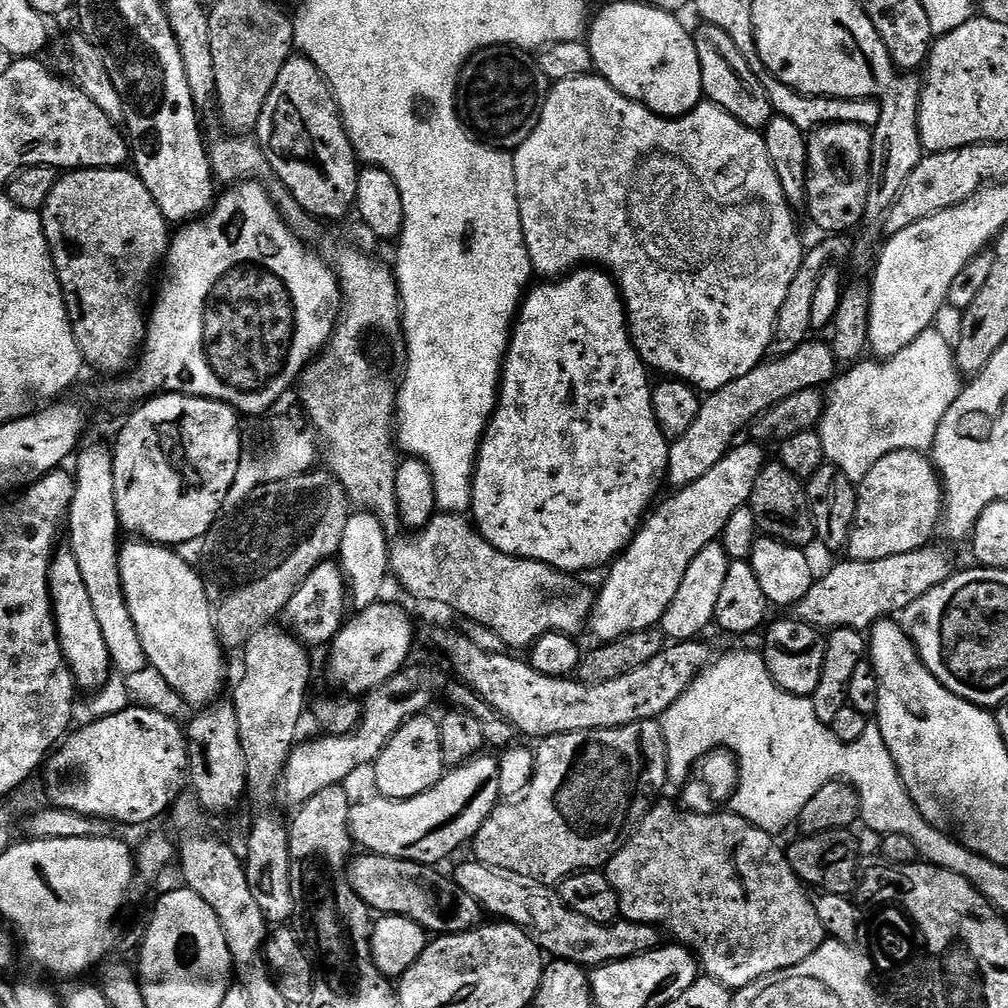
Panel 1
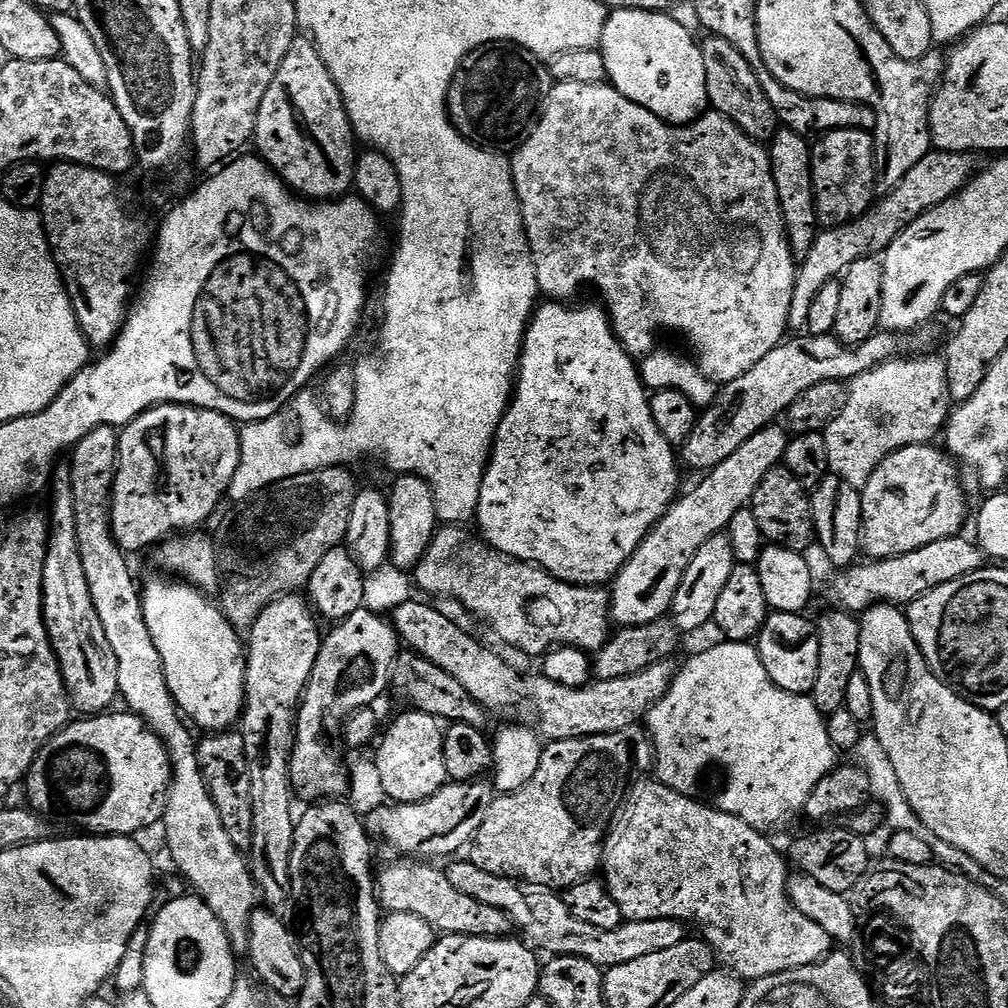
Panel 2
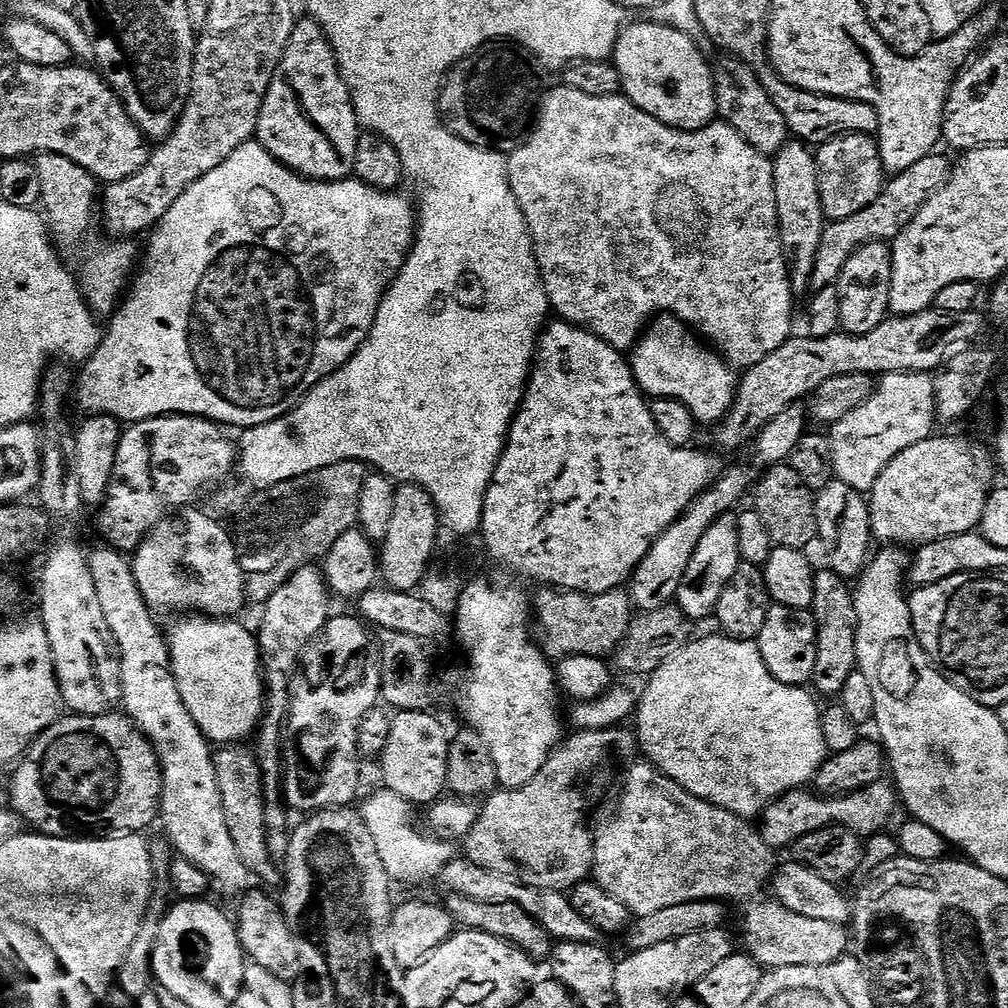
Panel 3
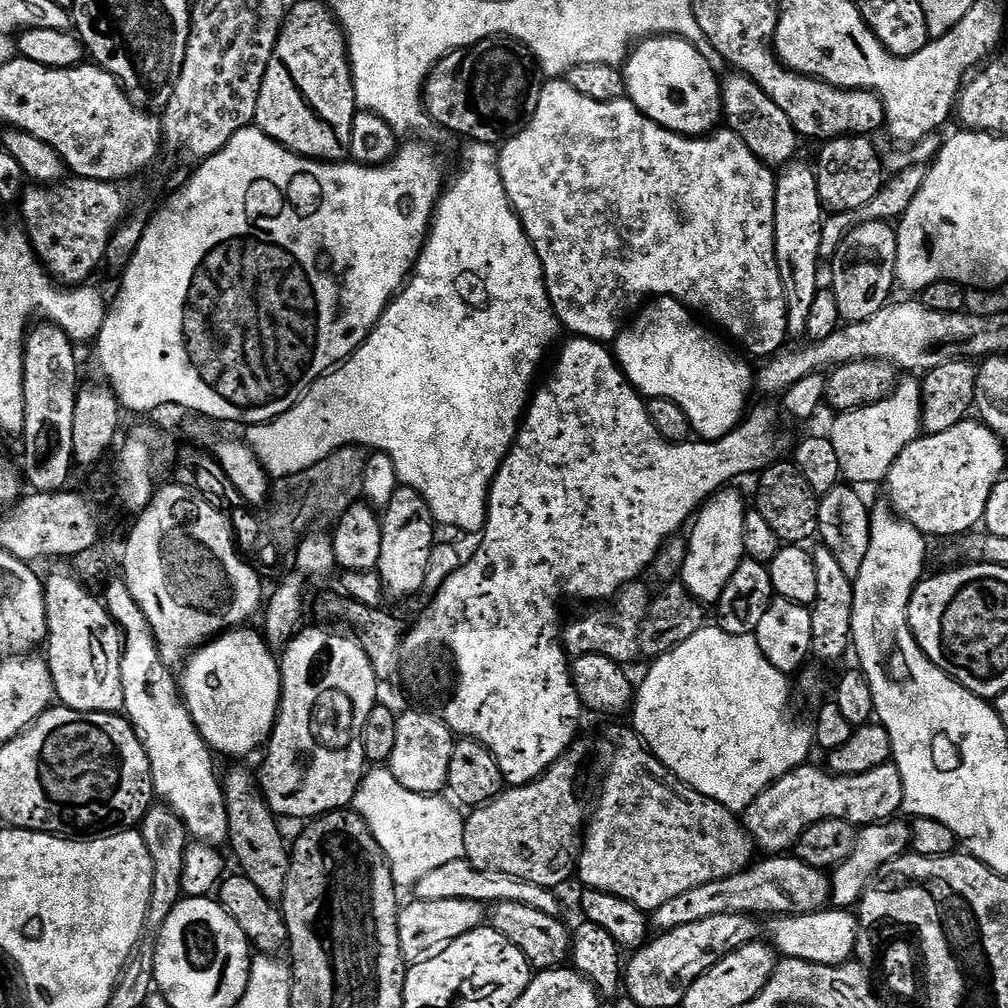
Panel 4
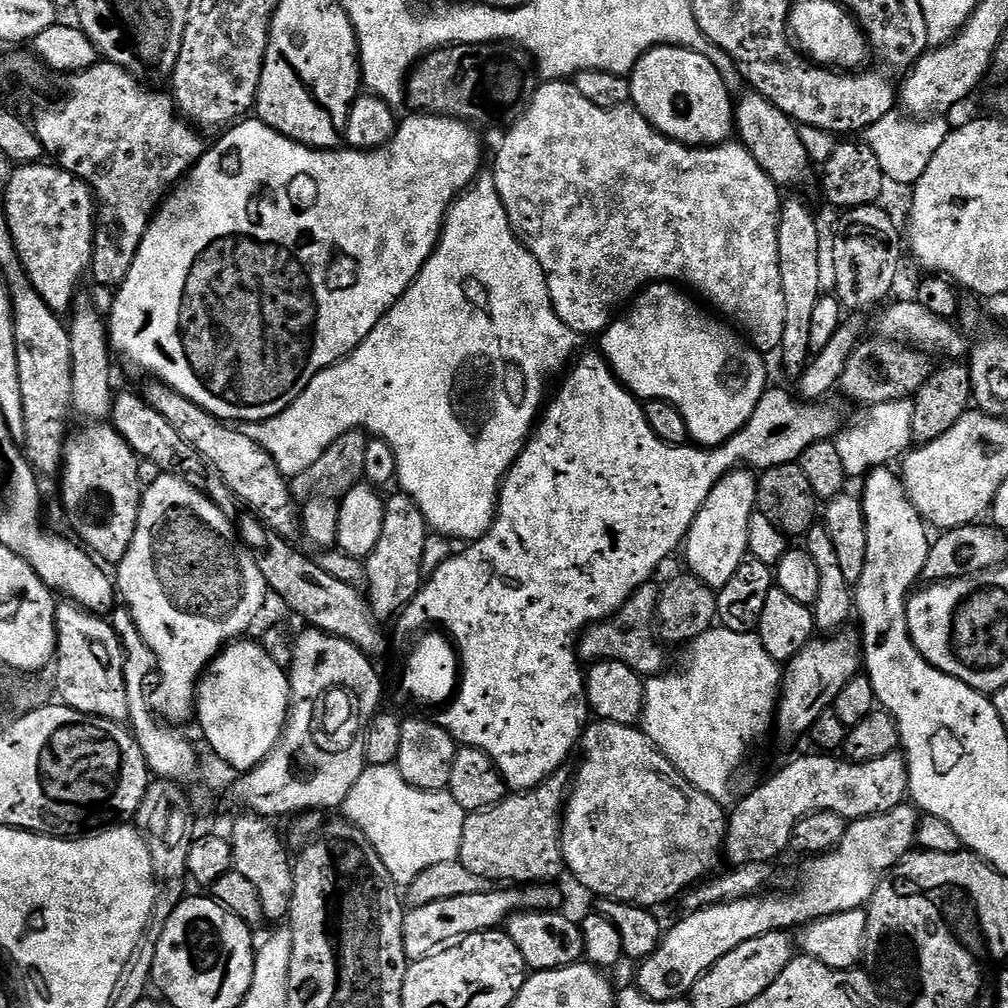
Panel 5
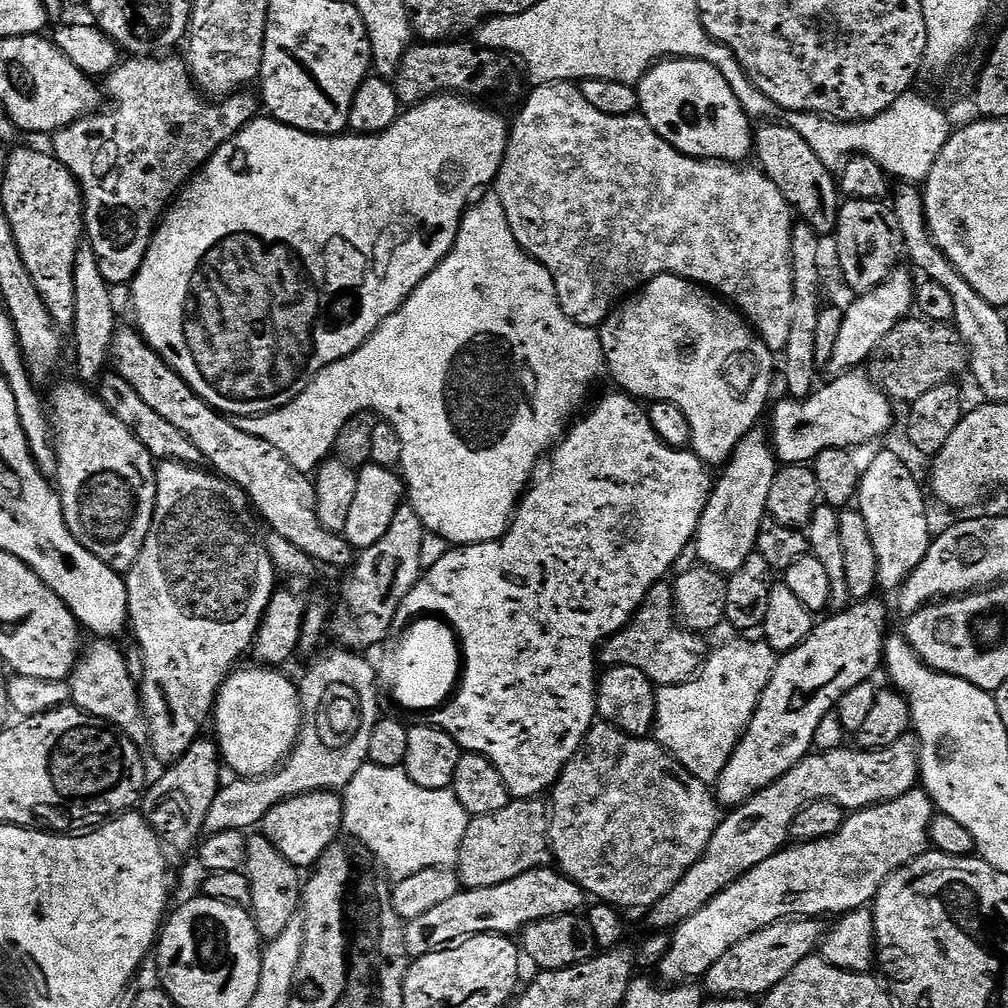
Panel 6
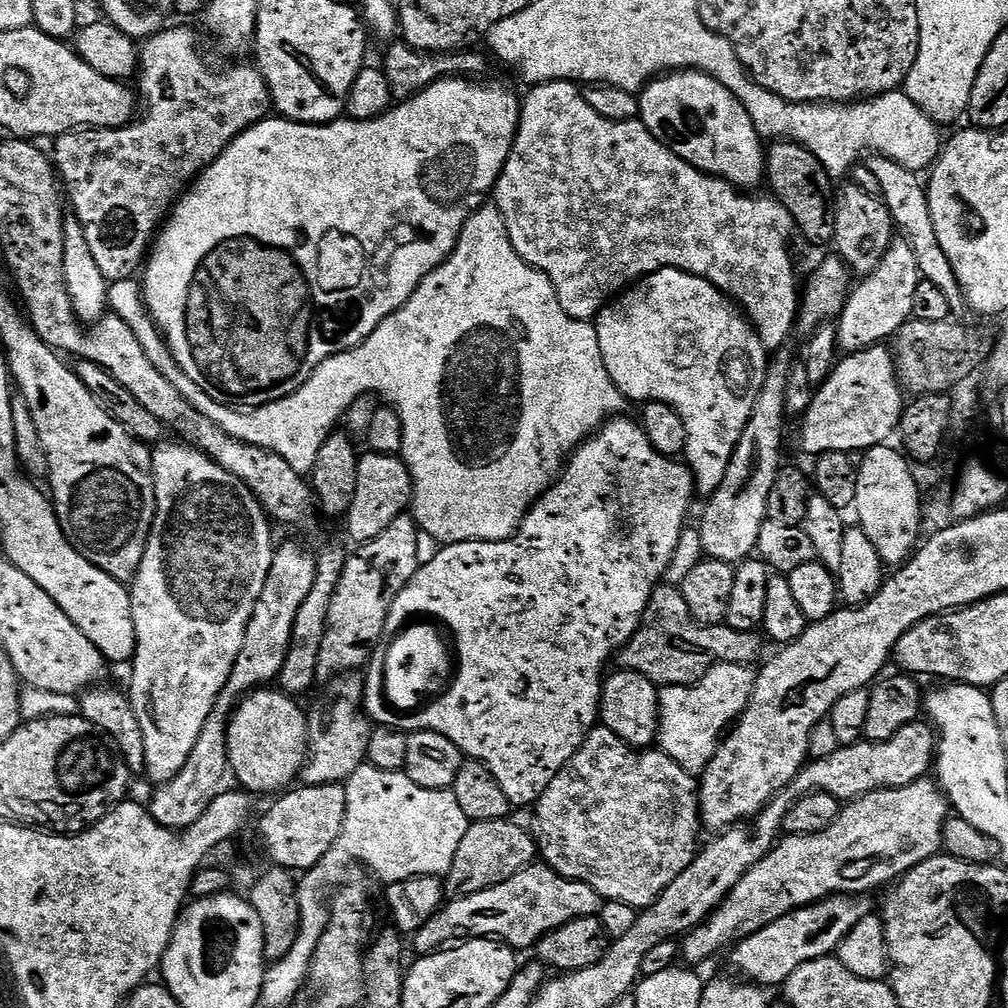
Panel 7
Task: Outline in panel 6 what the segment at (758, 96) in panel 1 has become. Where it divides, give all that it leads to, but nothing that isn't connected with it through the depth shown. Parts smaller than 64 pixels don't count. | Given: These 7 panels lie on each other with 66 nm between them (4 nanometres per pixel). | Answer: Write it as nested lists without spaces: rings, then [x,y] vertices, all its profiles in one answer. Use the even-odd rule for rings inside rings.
[[[764,122],[754,132],[754,160],[760,171],[766,173],[770,182],[782,194],[793,213],[817,234],[831,233],[836,227],[838,211],[838,180],[833,169],[822,166],[822,160],[810,150],[806,140],[797,136],[783,123]]]

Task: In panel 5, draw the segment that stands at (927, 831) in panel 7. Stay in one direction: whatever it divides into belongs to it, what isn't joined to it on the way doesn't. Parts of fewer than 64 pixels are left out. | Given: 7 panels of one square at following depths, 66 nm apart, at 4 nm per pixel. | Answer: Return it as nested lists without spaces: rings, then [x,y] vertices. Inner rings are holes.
[[[905,802],[894,810],[886,810],[886,814],[874,814],[861,820],[853,820],[848,825],[842,842],[833,852],[824,852],[820,856],[805,859],[804,873],[800,876],[800,889],[788,892],[785,896],[768,896],[757,894],[747,896],[744,900],[729,900],[727,904],[715,904],[697,912],[688,912],[673,926],[663,933],[658,950],[654,950],[645,960],[639,961],[636,972],[635,987],[646,998],[658,1002],[670,1002],[687,997],[692,987],[708,973],[716,963],[730,950],[738,950],[742,942],[750,942],[750,938],[758,938],[762,934],[770,934],[777,930],[796,930],[823,916],[833,916],[846,910],[864,908],[872,899],[876,883],[881,876],[887,876],[905,856],[917,847],[916,833],[920,827],[920,816],[911,803]]]

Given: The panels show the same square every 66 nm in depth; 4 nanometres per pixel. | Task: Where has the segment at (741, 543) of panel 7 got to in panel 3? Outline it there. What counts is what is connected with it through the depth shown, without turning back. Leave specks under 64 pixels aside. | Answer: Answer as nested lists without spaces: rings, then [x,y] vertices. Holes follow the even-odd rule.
[[[728,514],[717,517],[702,534],[686,566],[686,574],[682,574],[676,586],[675,603],[689,621],[696,622],[715,609],[718,598],[722,598],[722,590],[726,590],[726,582],[734,578],[734,570],[738,570],[741,562],[735,519]]]

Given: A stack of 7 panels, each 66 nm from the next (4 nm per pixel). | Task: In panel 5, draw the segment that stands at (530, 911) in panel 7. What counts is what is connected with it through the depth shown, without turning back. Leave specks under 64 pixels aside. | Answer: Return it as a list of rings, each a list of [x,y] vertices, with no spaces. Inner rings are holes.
[[[537,882],[524,887],[509,887],[509,892],[489,890],[478,894],[462,894],[462,898],[446,898],[426,906],[409,907],[404,918],[404,949],[409,961],[425,960],[433,952],[459,941],[475,932],[499,929],[508,917],[521,911],[551,912],[559,909],[560,892],[548,882]]]

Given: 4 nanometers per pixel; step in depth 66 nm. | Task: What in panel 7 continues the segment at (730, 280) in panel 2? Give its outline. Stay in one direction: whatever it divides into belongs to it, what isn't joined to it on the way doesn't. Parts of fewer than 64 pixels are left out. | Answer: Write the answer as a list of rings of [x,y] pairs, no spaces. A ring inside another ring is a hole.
[[[551,80],[548,84],[535,85],[529,92],[532,93],[528,97],[525,95],[520,105],[520,122],[516,126],[516,137],[512,142],[508,161],[504,163],[504,168],[496,179],[494,206],[506,222],[506,230],[510,234],[514,250],[529,266],[537,268],[550,278],[562,310],[566,310],[566,314],[570,314],[570,318],[575,320],[591,321],[600,315],[609,301],[621,295],[636,281],[663,268],[677,268],[706,278],[729,300],[739,305],[765,348],[775,350],[782,347],[798,322],[798,284],[796,288],[796,272],[792,269],[792,256],[788,253],[788,235],[794,232],[794,225],[780,201],[768,194],[751,200],[747,191],[735,188],[707,172],[699,172],[692,164],[687,164],[685,160],[674,155],[662,142],[658,142],[658,138],[650,134],[650,130],[639,118],[626,122],[602,118],[598,110],[591,109],[583,91],[571,80]]]

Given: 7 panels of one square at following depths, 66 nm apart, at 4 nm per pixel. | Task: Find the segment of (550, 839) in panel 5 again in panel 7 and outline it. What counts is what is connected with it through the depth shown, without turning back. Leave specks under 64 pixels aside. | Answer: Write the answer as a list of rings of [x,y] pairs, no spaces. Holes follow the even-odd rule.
[[[515,818],[472,822],[468,833],[459,843],[453,865],[443,877],[445,897],[461,900],[464,896],[478,894],[490,886],[498,886],[506,882],[506,878],[514,878],[514,874],[523,868],[532,867],[537,856],[538,841],[529,825],[527,828],[519,824]]]

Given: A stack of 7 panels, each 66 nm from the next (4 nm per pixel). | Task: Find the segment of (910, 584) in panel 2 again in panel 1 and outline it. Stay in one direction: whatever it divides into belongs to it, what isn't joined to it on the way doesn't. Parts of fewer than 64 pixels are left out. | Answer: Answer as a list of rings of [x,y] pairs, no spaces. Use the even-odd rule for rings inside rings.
[[[936,547],[919,548],[910,554],[894,554],[894,558],[882,558],[878,562],[844,558],[821,580],[819,577],[813,582],[806,598],[795,604],[795,619],[821,630],[868,630],[882,619],[903,614],[906,606],[918,602],[922,594],[934,590],[934,586],[945,584],[953,575],[951,558]]]

